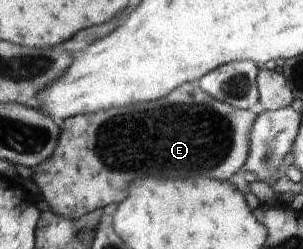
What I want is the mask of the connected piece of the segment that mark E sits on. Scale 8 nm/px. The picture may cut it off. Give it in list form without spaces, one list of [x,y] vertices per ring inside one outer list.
[[[198,81],[180,85],[169,95],[151,100],[151,103],[125,107],[109,107],[97,115],[85,113],[67,117],[63,121],[54,153],[32,168],[33,175],[30,178],[39,187],[42,199],[49,203],[54,214],[67,219],[79,219],[105,205],[119,204],[127,197],[129,183],[135,179],[203,177],[228,181],[232,175],[243,170],[249,157],[249,133],[258,115],[255,111],[235,109],[211,97],[201,89]]]

